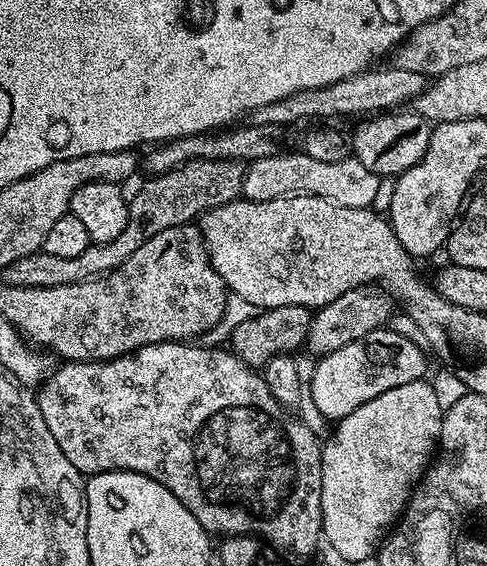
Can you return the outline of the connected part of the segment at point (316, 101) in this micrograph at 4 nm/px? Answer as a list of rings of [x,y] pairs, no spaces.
[[[374,67],[367,73],[359,73],[353,77],[342,79],[333,85],[310,91],[298,91],[286,99],[278,99],[278,103],[270,103],[266,107],[258,107],[250,115],[251,124],[279,125],[289,127],[303,117],[356,117],[376,115],[381,111],[392,111],[402,107],[406,101],[415,102],[426,84],[426,78],[414,71],[402,71],[395,67],[380,69]]]

